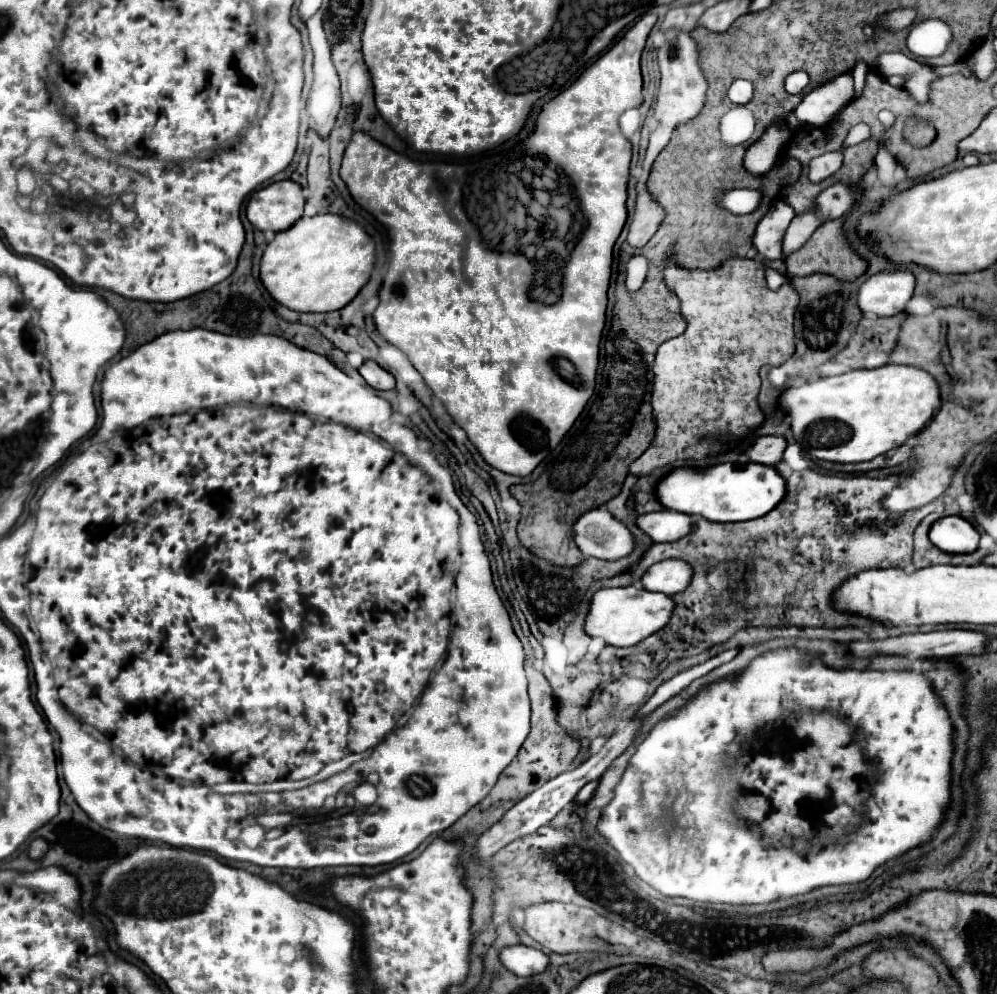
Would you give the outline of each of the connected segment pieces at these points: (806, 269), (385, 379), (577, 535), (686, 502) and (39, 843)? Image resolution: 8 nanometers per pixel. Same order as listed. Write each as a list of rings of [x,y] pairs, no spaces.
[[[843,218],[833,220],[833,222],[825,222],[823,226],[819,226],[815,230],[815,234],[811,236],[811,240],[797,252],[793,252],[791,256],[787,256],[787,268],[791,276],[807,276],[813,272],[825,272],[831,274],[839,280],[855,280],[859,278],[865,270],[867,270],[867,262],[861,260],[845,242],[845,236],[841,232],[841,224]]]
[[[373,360],[363,362],[363,366],[359,368],[359,374],[375,390],[393,390],[395,388],[395,378],[387,370],[383,370],[377,362],[373,362]]]
[[[605,506],[589,510],[575,520],[573,540],[585,556],[601,560],[619,560],[635,546],[633,534]]]
[[[715,464],[707,468],[675,468],[655,486],[659,504],[689,516],[701,516],[711,522],[753,520],[773,510],[785,496],[785,482],[773,466],[763,464]]]
[[[35,838],[33,842],[31,842],[31,846],[29,846],[29,858],[31,860],[39,860],[45,852],[47,852],[47,848],[49,848],[49,844],[43,840],[43,838]]]

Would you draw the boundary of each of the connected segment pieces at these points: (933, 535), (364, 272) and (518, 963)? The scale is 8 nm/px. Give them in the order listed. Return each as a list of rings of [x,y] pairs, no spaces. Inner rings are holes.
[[[947,516],[933,524],[929,532],[931,542],[949,554],[973,552],[979,544],[979,532],[971,522],[961,516]]]
[[[337,214],[301,218],[267,244],[259,280],[273,300],[295,312],[333,312],[347,306],[367,284],[375,266],[375,242],[353,220]]]
[[[515,944],[515,946],[505,946],[499,952],[499,962],[515,976],[533,976],[547,968],[549,958],[541,950]]]

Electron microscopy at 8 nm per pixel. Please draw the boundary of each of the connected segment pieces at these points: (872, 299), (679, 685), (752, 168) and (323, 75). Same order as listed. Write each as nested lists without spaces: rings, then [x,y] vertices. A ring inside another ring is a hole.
[[[909,270],[873,274],[859,288],[859,310],[863,316],[895,316],[905,310],[915,288],[915,276]]]
[[[727,650],[727,652],[717,654],[715,658],[709,658],[705,664],[693,666],[693,668],[689,668],[689,670],[685,670],[685,672],[679,672],[679,674],[673,676],[669,682],[663,682],[663,684],[657,688],[657,692],[641,706],[641,710],[637,712],[635,718],[643,718],[643,716],[651,714],[655,708],[659,708],[661,704],[665,704],[669,698],[673,698],[673,696],[677,696],[679,692],[683,692],[693,680],[697,680],[697,678],[709,674],[711,670],[715,670],[717,666],[721,666],[721,664],[725,664],[725,662],[731,662],[735,656],[737,656],[737,650]]]
[[[772,124],[757,142],[754,142],[745,154],[745,168],[750,174],[761,176],[771,170],[777,161],[784,144],[791,138],[791,131],[787,126],[779,127]]]
[[[317,12],[307,22],[309,44],[313,48],[313,86],[311,86],[311,92],[309,92],[309,98],[307,98],[307,112],[309,112],[311,120],[313,120],[313,124],[309,124],[309,128],[315,130],[323,140],[327,140],[329,132],[331,132],[331,128],[335,124],[337,112],[341,108],[341,98],[339,98],[339,78],[337,78],[337,72],[335,72],[335,68],[331,64],[331,44],[327,40],[325,30],[323,30],[321,18],[323,18],[323,12]]]

